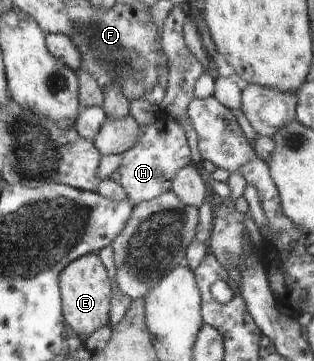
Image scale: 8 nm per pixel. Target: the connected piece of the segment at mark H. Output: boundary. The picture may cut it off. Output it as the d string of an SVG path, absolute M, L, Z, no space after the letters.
M159 108L154 114L154 122L139 126L139 130L138 142L121 154L122 160L117 168L120 173L119 183L133 205L154 200L160 194L168 192L172 188L172 180L176 173L191 163L190 154L192 154L186 140L185 129L166 112L166 109Z

